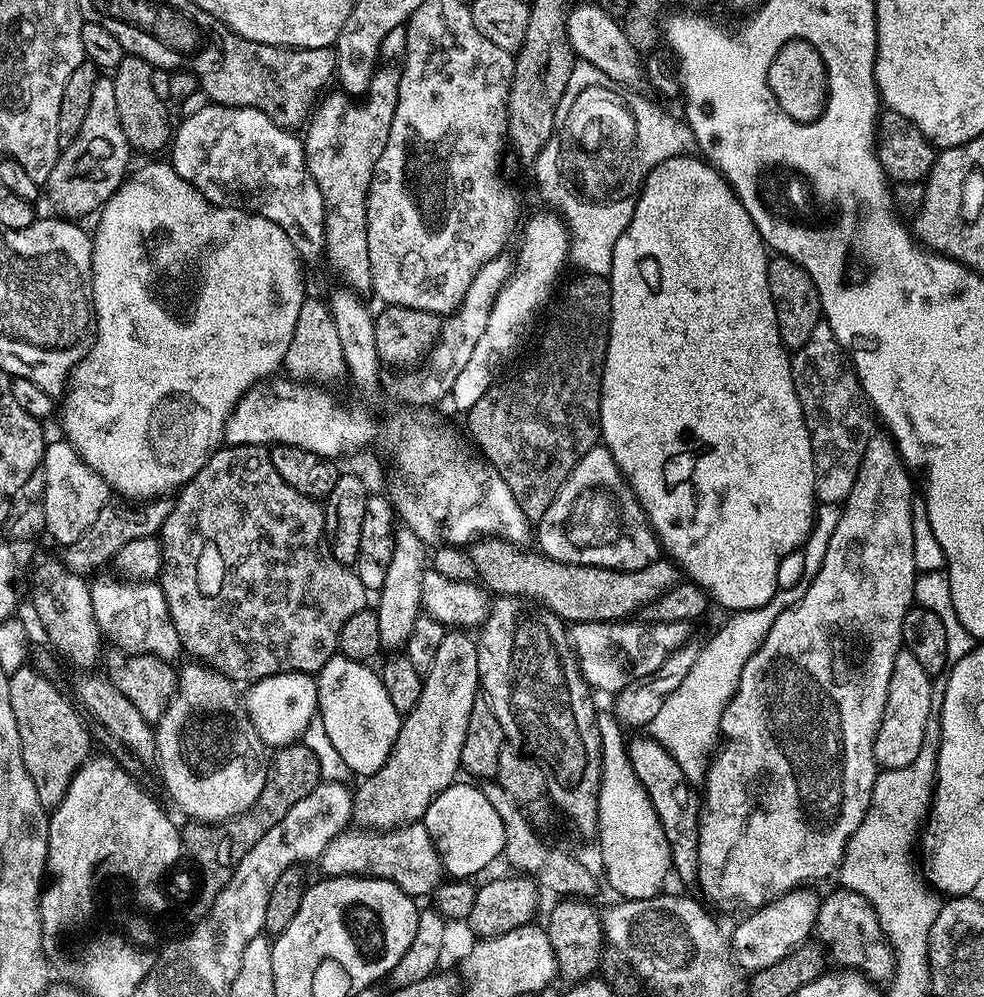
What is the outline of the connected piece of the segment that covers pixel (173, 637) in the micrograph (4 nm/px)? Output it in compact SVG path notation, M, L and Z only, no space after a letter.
M119 579L91 581L94 618L100 626L101 633L105 637L108 635L118 647L125 648L125 653L149 652L152 656L173 661L174 656L181 655L182 649L178 630L174 630L174 622L168 618L166 598L159 583Z

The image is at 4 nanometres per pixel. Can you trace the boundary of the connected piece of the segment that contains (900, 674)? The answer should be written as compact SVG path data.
M907 650L898 653L894 658L886 710L882 714L882 722L874 742L874 758L881 769L908 767L918 757L926 720L930 719L930 696L933 689L933 677L928 676L926 670L922 670L918 658L914 658L914 654Z

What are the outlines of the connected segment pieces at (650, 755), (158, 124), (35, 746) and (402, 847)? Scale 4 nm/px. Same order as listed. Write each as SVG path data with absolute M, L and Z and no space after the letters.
M636 734L627 741L630 765L638 782L642 784L654 810L657 812L658 822L665 831L666 842L669 843L672 855L672 868L686 883L695 885L696 879L696 851L698 850L698 826L700 825L701 797L697 789L688 781L686 774L682 774L682 766L674 762L668 751L653 740L651 735Z
M125 54L122 62L114 70L114 99L118 101L118 118L122 121L122 131L126 133L129 149L140 152L158 152L167 149L174 135L174 124L168 121L169 105L158 98L154 90L153 66L137 56Z
M23 666L10 675L10 703L18 722L18 735L22 737L22 762L26 762L26 771L34 782L34 790L38 790L38 802L49 810L60 805L74 774L90 756L89 725L84 725L85 717L78 711L77 705L69 700L36 668Z
M423 822L387 830L349 826L322 850L318 867L325 877L373 876L376 880L389 880L413 898L431 897L442 883L441 857Z

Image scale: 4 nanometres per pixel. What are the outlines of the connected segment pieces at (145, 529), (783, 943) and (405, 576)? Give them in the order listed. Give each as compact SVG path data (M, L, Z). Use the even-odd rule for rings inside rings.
M112 498L106 506L102 506L102 514L94 518L94 526L78 538L78 542L67 545L66 563L71 572L87 577L88 572L100 568L104 563L115 561L118 550L126 546L126 542L134 542L134 538L146 538L159 533L160 527L170 514L173 501L168 498L148 498L143 502L133 502L128 498Z
M811 887L796 888L785 896L779 896L762 908L757 908L733 932L730 932L730 947L737 965L748 968L749 973L774 966L793 950L801 947L809 935L813 935L818 918L821 897L812 893Z
M400 526L395 529L390 540L392 553L390 566L386 566L386 582L380 587L374 611L378 618L378 634L380 643L390 650L405 647L410 638L410 630L414 630L414 622L422 614L422 586L426 571L426 546L409 528Z

